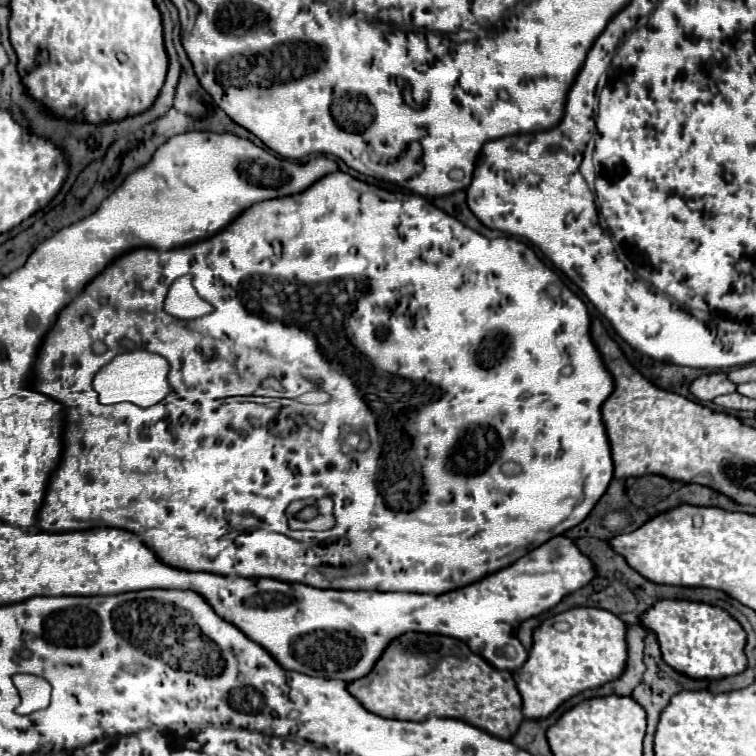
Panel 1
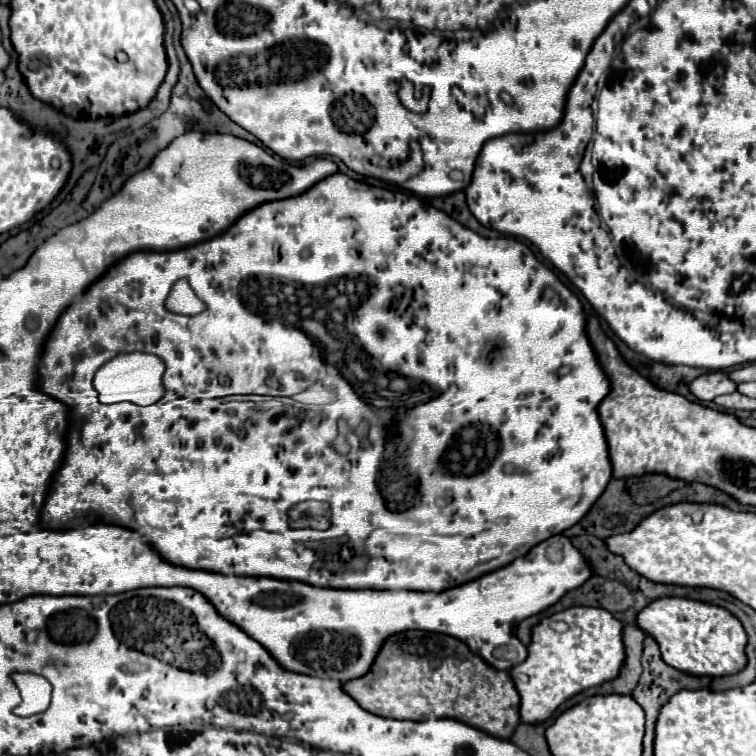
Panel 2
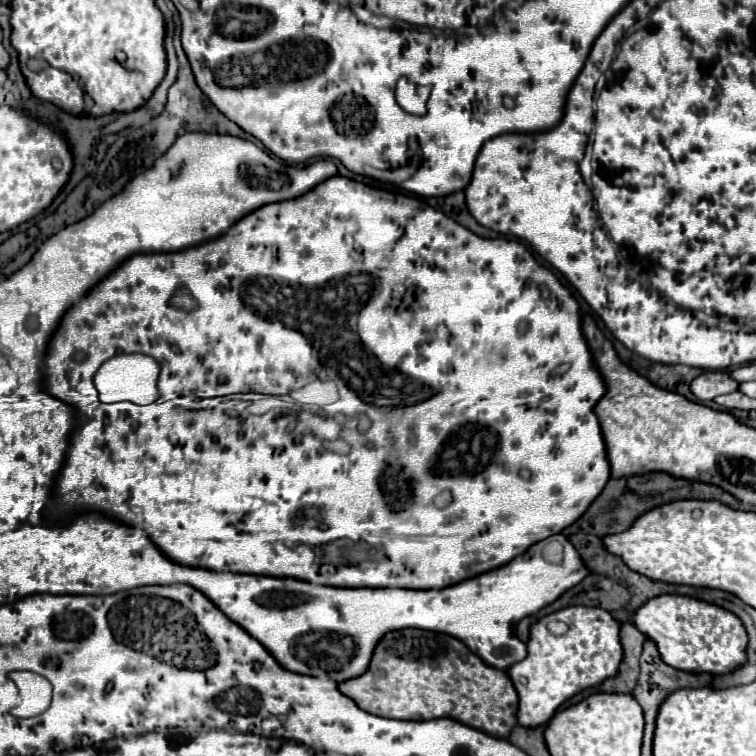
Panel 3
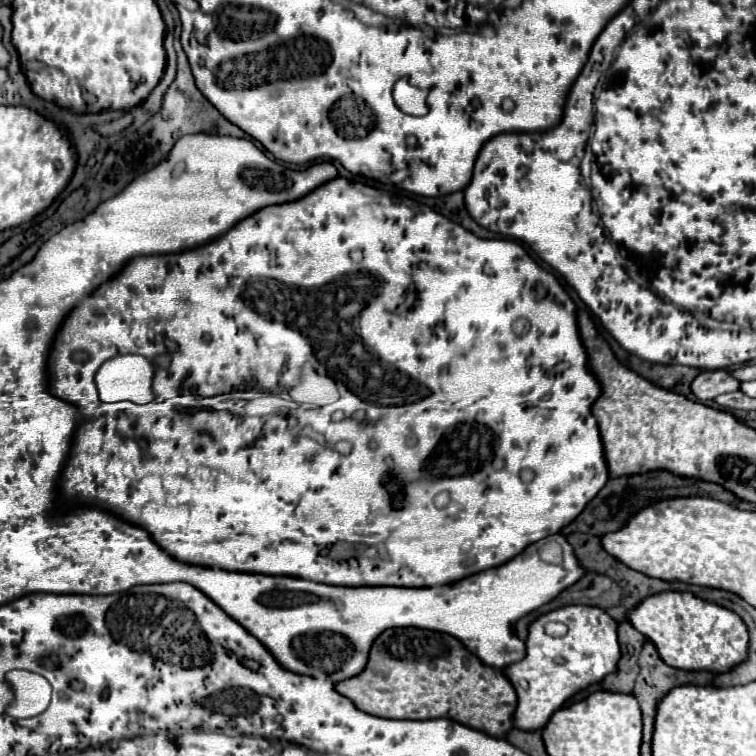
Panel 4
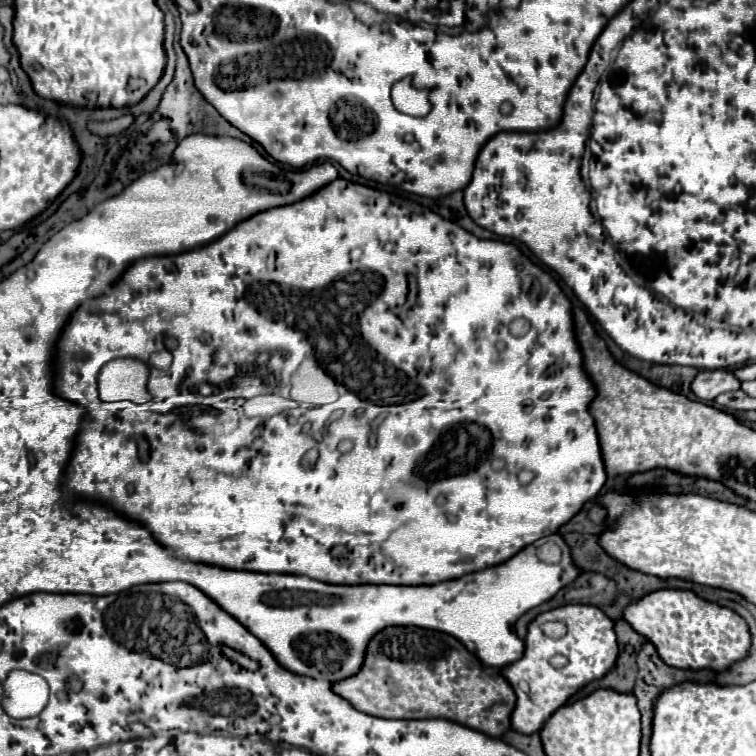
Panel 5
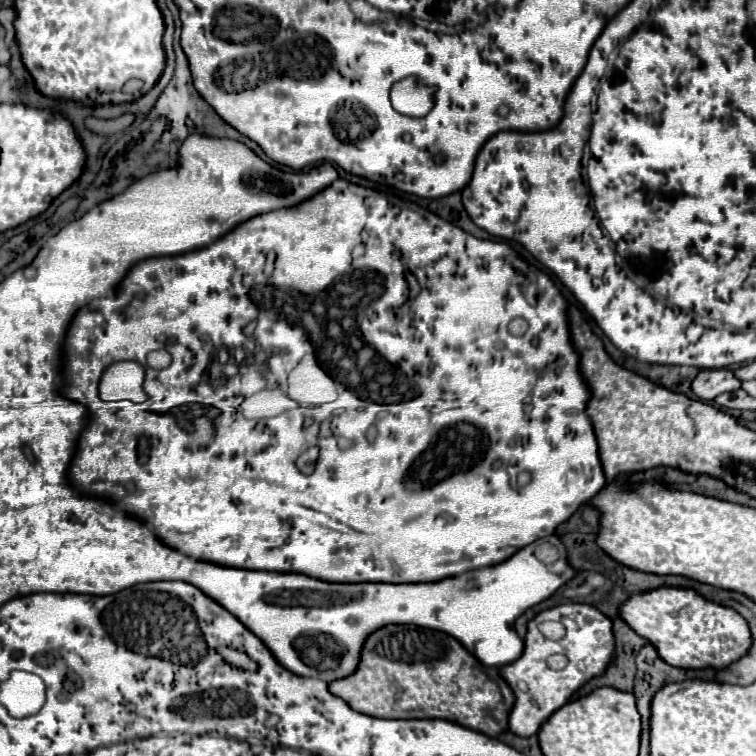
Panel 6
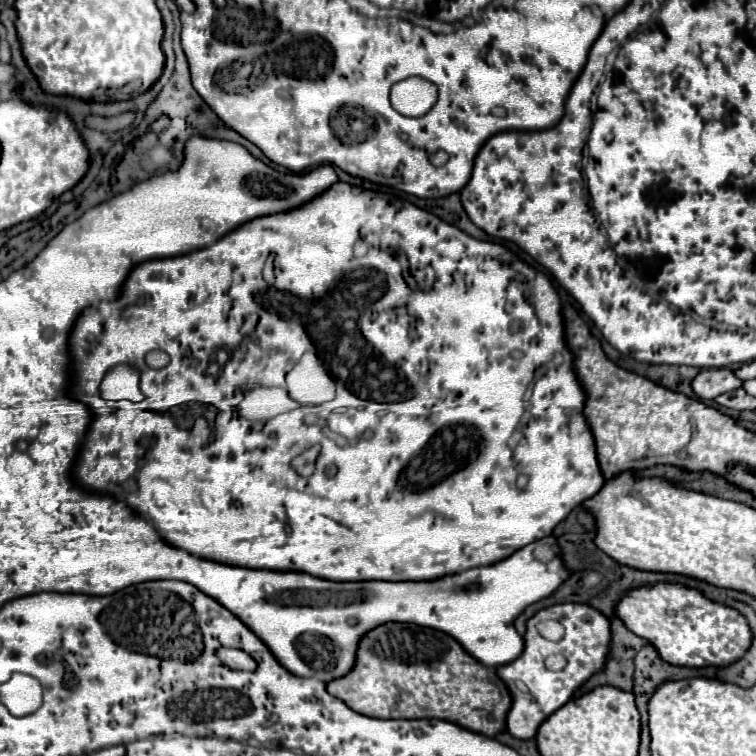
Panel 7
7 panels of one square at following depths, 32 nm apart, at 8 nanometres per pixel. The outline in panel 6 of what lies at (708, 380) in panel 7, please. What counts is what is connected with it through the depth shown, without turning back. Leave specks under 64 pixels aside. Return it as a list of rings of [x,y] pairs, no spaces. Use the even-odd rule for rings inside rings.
[[[726,368],[722,370],[700,370],[692,382],[692,392],[700,400],[714,400],[718,394],[740,388],[740,380]]]

